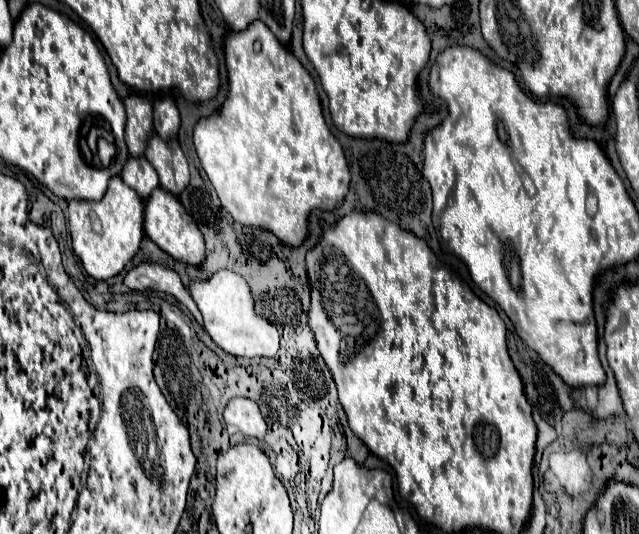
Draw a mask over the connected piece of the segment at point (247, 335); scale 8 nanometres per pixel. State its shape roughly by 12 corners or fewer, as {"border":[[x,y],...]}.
{"border":[[219,270],[191,296],[221,350],[261,358],[277,326],[255,314],[243,276]]}

